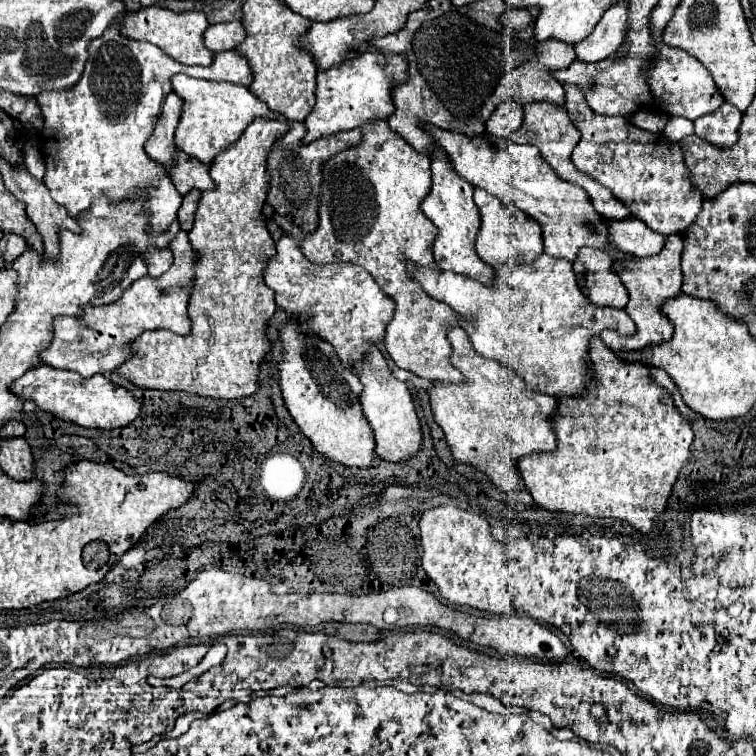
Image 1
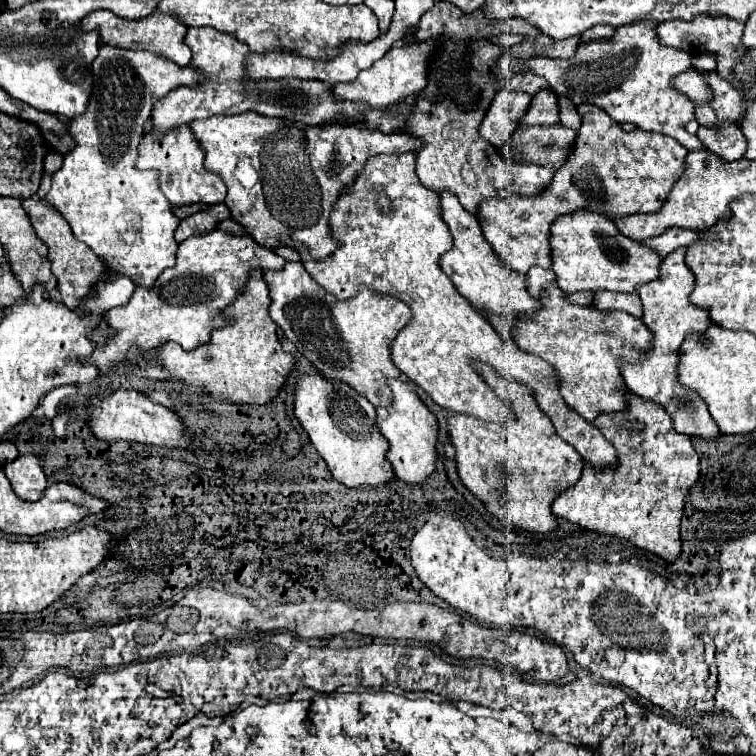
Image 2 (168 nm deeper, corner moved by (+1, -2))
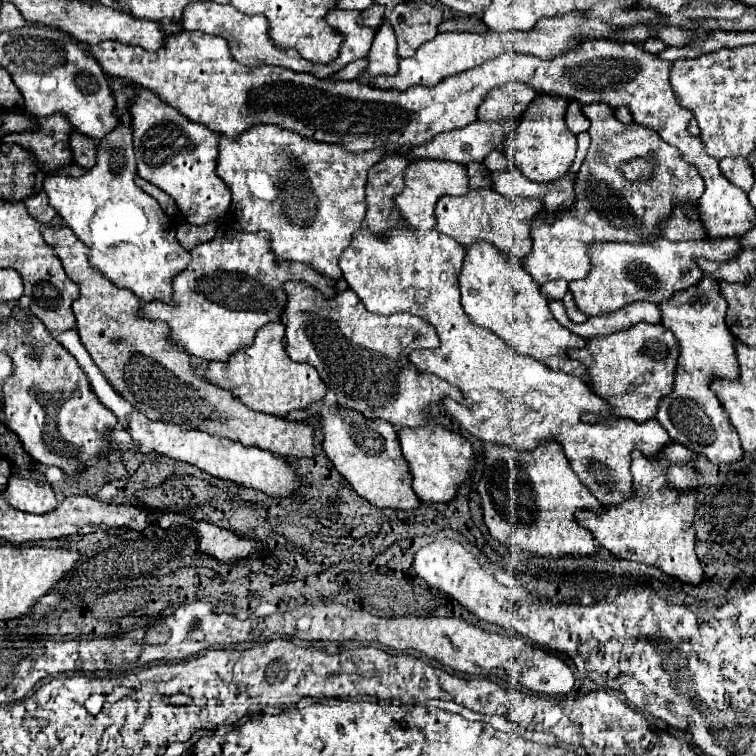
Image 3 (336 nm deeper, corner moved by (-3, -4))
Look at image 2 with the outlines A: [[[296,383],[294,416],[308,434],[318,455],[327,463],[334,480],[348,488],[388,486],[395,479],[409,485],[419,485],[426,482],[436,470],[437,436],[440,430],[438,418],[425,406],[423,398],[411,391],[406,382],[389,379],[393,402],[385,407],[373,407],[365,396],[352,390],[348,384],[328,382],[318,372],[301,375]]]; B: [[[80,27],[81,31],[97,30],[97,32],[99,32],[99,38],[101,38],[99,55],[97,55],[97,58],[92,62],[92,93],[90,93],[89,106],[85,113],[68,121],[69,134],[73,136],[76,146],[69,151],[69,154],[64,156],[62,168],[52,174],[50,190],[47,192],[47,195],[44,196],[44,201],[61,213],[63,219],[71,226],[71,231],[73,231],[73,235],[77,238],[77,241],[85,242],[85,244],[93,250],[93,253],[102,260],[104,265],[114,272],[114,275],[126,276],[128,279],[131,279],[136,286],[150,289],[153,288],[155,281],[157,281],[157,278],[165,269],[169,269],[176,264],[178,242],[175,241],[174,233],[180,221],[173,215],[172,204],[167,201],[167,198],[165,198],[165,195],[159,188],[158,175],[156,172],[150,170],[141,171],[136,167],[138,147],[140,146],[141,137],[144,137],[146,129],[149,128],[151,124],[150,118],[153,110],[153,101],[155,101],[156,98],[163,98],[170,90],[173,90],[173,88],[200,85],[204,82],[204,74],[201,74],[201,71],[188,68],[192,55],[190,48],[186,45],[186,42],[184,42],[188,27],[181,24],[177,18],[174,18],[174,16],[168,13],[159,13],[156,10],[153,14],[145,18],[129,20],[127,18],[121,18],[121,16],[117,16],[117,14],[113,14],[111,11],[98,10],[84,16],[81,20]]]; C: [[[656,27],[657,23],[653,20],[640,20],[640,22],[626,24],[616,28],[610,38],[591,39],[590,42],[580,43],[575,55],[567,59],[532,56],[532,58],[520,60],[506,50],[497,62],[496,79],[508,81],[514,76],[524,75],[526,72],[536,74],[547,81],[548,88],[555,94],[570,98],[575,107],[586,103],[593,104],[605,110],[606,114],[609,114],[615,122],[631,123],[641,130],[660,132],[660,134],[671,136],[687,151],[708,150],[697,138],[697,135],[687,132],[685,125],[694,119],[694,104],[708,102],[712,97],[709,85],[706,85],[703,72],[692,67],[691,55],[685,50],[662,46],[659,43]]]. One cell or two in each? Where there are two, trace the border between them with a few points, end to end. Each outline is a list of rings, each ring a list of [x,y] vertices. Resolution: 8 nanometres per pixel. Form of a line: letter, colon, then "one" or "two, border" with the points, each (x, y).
A: two, border (376, 407), (376, 426), (389, 444), (385, 456), (396, 478)
B: two, border (101, 44), (104, 42), (126, 49), (147, 49), (181, 66), (187, 66)
C: two, border (691, 67), (678, 73), (671, 80), (671, 83), (694, 103)

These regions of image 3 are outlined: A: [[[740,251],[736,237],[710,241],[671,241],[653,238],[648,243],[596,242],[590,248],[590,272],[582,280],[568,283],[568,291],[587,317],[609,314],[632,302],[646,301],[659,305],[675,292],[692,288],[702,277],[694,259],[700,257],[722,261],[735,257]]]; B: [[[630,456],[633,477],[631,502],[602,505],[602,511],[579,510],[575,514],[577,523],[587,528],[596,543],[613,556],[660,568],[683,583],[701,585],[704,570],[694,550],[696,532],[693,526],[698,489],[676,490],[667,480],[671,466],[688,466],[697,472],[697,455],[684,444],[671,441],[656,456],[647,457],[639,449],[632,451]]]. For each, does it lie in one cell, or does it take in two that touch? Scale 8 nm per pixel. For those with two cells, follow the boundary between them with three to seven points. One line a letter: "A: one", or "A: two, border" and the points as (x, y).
A: one
B: one

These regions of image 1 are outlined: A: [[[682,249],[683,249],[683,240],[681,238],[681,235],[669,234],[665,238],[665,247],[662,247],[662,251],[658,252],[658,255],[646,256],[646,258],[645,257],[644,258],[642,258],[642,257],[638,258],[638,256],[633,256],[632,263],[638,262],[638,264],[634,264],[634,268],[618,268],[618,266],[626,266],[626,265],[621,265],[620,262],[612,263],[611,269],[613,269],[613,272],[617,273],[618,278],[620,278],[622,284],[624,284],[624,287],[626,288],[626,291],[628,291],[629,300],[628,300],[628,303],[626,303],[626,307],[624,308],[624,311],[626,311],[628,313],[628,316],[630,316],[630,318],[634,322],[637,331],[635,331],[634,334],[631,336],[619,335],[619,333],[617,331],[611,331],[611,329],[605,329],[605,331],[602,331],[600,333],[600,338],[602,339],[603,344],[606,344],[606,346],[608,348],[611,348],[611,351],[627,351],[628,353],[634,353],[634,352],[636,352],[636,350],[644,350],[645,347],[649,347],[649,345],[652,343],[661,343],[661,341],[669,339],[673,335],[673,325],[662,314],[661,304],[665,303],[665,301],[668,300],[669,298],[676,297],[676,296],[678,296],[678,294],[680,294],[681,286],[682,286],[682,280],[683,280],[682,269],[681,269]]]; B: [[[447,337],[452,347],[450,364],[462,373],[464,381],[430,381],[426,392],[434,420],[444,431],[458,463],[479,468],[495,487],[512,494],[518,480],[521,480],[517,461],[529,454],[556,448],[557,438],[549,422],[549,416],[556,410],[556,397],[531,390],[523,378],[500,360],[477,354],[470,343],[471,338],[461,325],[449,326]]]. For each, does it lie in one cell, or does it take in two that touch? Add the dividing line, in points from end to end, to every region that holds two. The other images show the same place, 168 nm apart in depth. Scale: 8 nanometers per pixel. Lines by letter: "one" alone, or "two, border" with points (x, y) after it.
A: one
B: one

